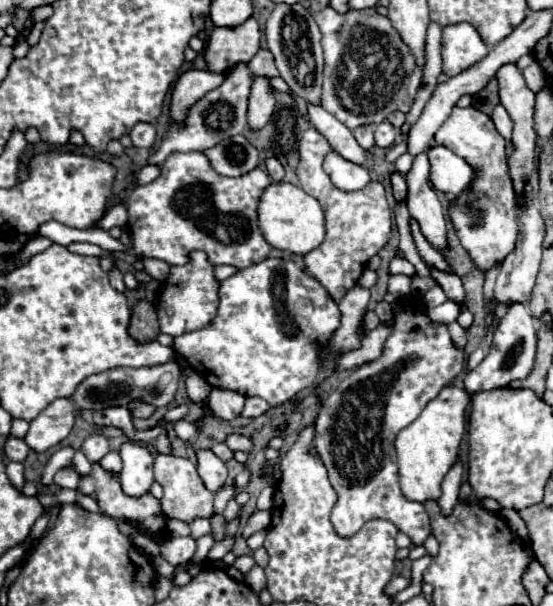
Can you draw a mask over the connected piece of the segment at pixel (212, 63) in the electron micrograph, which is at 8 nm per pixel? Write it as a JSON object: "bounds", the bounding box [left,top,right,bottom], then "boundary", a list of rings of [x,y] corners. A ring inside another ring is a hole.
{"bounds":[206,17,260,73],"boundary":[[[248,17],[234,29],[214,29],[206,47],[206,65],[212,73],[226,73],[240,61],[250,61],[260,49],[260,25]]]}

